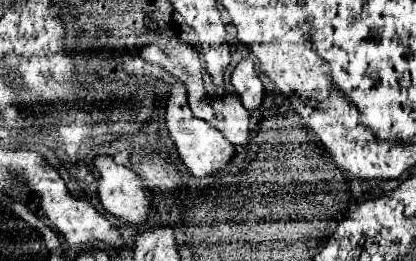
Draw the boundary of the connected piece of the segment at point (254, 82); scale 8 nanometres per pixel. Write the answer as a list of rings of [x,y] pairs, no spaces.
[[[242,59],[242,63],[238,63],[232,71],[232,79],[230,79],[236,95],[240,97],[242,105],[246,109],[258,109],[262,99],[264,99],[264,85],[258,77],[258,73],[254,71],[254,63],[248,59]]]

